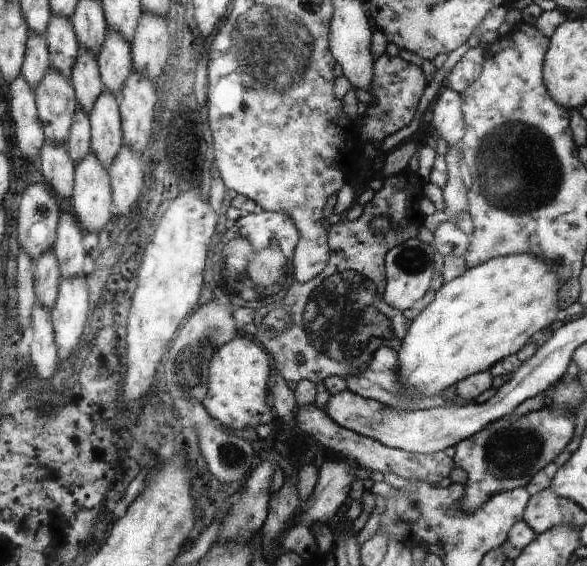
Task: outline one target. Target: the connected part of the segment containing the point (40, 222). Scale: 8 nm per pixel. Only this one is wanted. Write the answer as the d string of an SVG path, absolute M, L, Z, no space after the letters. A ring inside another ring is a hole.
M43 184L27 186L16 211L19 246L33 261L42 253L50 251L57 237L58 221L60 220L58 214L61 214L60 206L58 206L56 195L52 194L48 188L50 186Z

